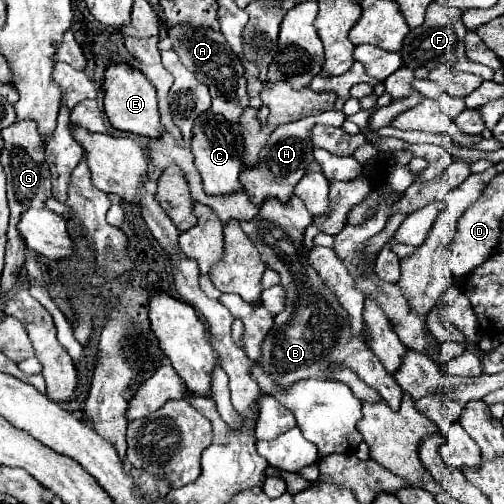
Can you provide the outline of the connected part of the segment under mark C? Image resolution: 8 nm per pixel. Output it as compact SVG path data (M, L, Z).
M212 111L200 115L198 121L194 121L194 139L190 141L190 149L194 153L194 163L202 175L202 185L206 195L218 197L242 191L240 173L244 167L242 161L244 141L242 141L242 127L238 123L230 123Z

